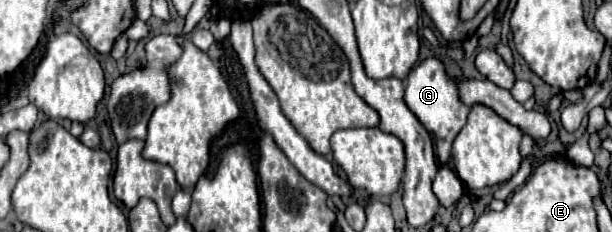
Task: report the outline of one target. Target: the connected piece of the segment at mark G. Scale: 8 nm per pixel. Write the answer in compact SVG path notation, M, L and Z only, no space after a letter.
M435 57L423 59L409 73L407 85L405 85L405 103L417 115L417 119L423 123L423 127L431 133L439 165L447 165L451 159L451 145L453 145L457 133L465 127L471 107L467 107L459 99L457 81L445 71L445 65L439 59L435 59Z

